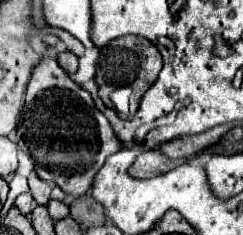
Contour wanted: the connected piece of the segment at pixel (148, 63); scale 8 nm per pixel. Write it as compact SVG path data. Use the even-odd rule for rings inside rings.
M126 35L126 37L118 37L118 39L112 39L110 43L106 43L102 49L100 49L100 59L96 63L96 83L98 83L98 95L100 99L110 105L110 99L108 95L118 89L118 87L132 87L132 95L130 95L130 117L138 111L138 105L140 105L140 99L142 95L148 91L148 87L156 81L158 73L160 73L160 67L162 67L162 57L158 53L158 49L154 49L154 45L142 37L136 37L136 35ZM126 47L132 47L132 49L126 49ZM134 47L148 47L148 49L134 49ZM140 53L146 57L144 63L140 63Z

